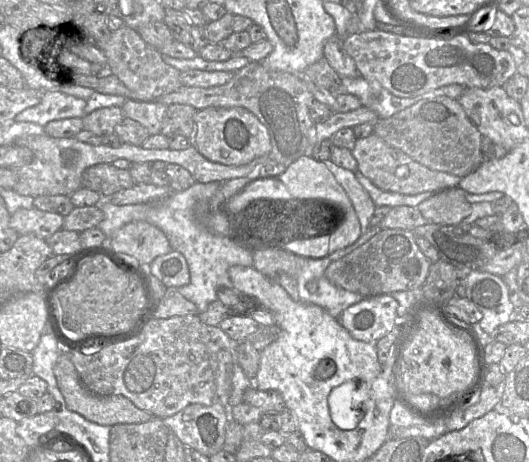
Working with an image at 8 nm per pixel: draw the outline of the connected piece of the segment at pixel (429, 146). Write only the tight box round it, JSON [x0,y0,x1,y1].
[373,96,484,178]

